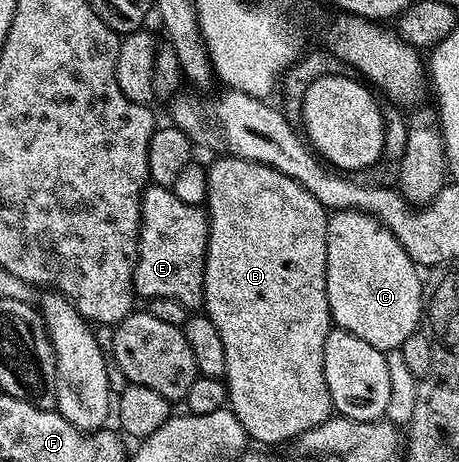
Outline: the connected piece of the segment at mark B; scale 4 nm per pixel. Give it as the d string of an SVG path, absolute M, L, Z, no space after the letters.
M227 154L216 158L213 164L207 165L208 169L208 199L206 211L208 214L208 249L204 259L204 302L203 311L218 326L218 335L222 338L222 346L226 346L226 370L223 379L228 390L228 404L233 414L245 428L248 438L257 440L257 445L272 446L268 444L284 444L295 441L296 437L326 422L333 415L334 409L330 390L326 386L326 374L324 373L324 347L326 338L332 331L332 315L328 305L326 294L326 226L329 213L294 178L282 174L265 164L243 160L237 156Z

